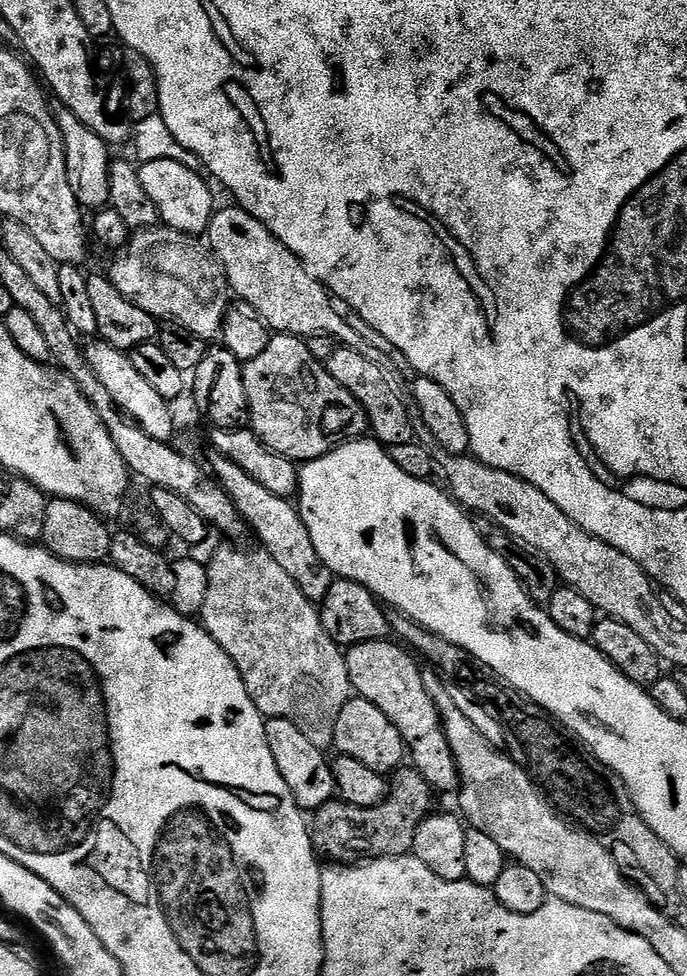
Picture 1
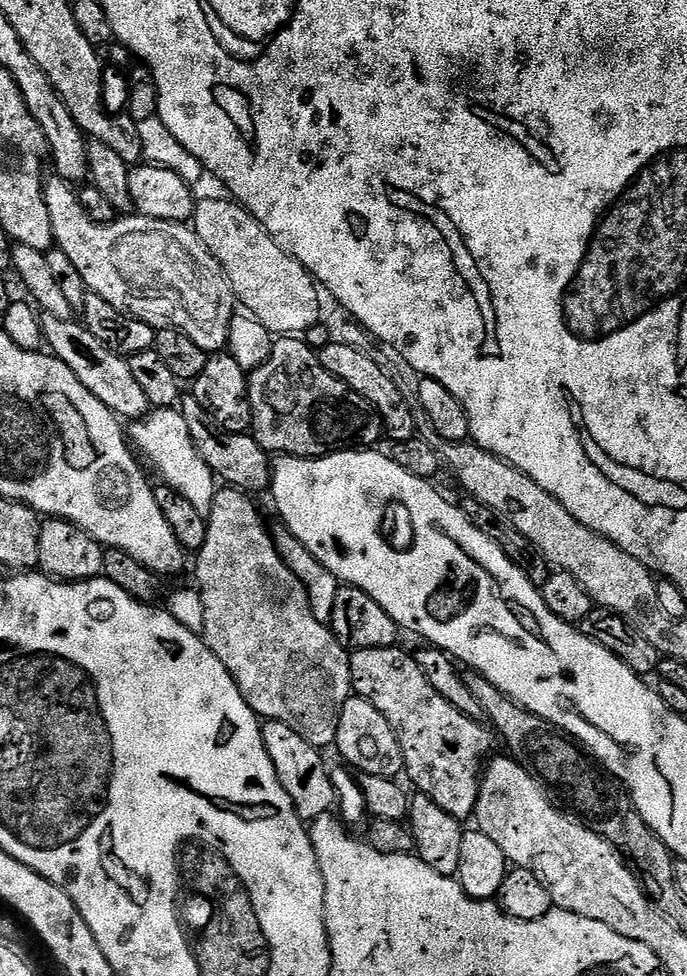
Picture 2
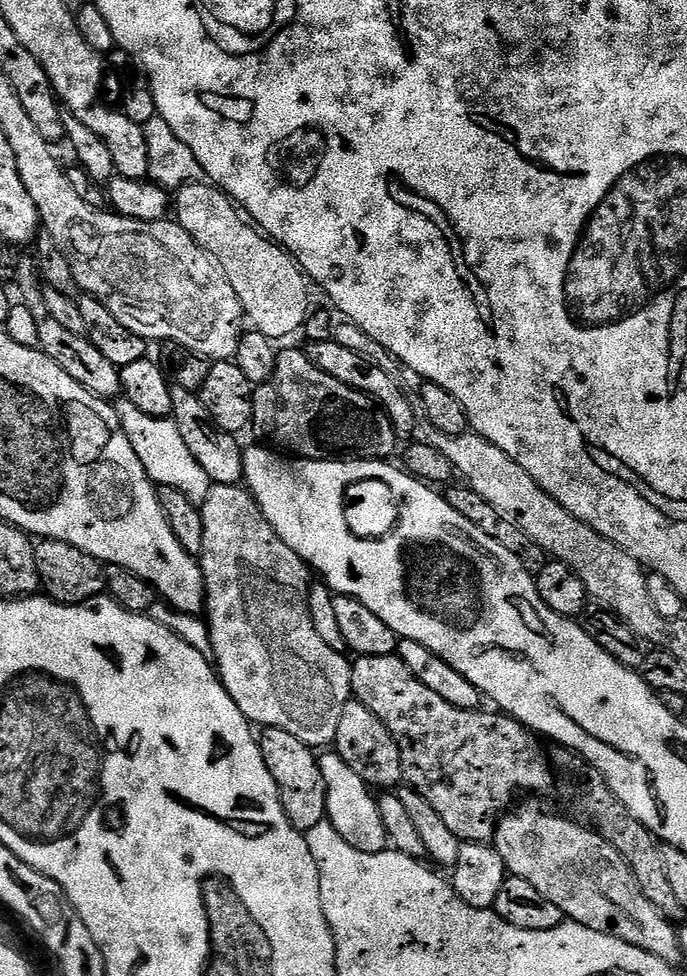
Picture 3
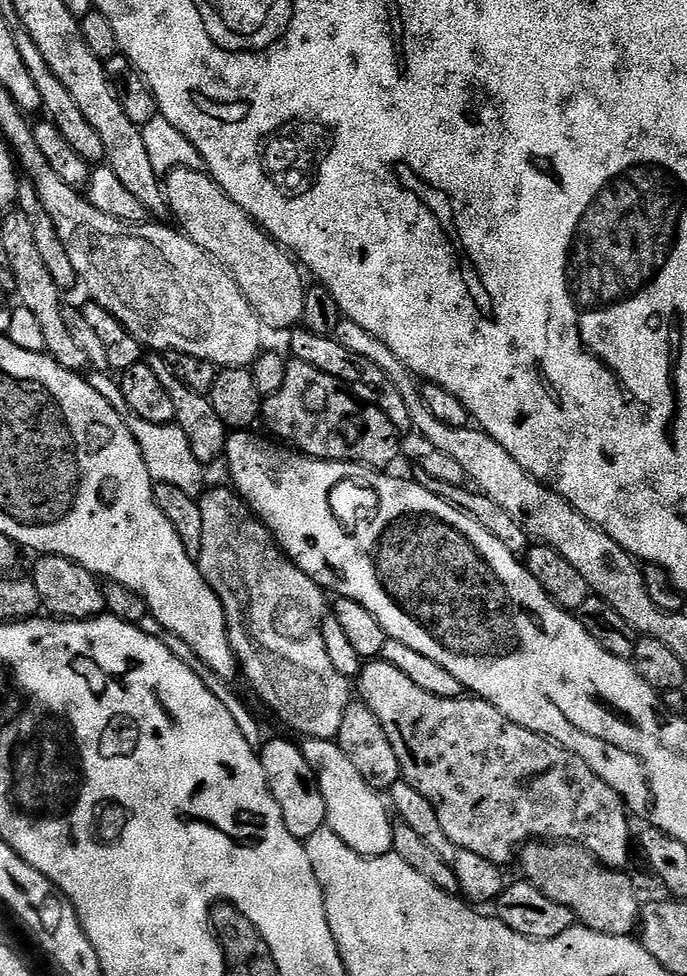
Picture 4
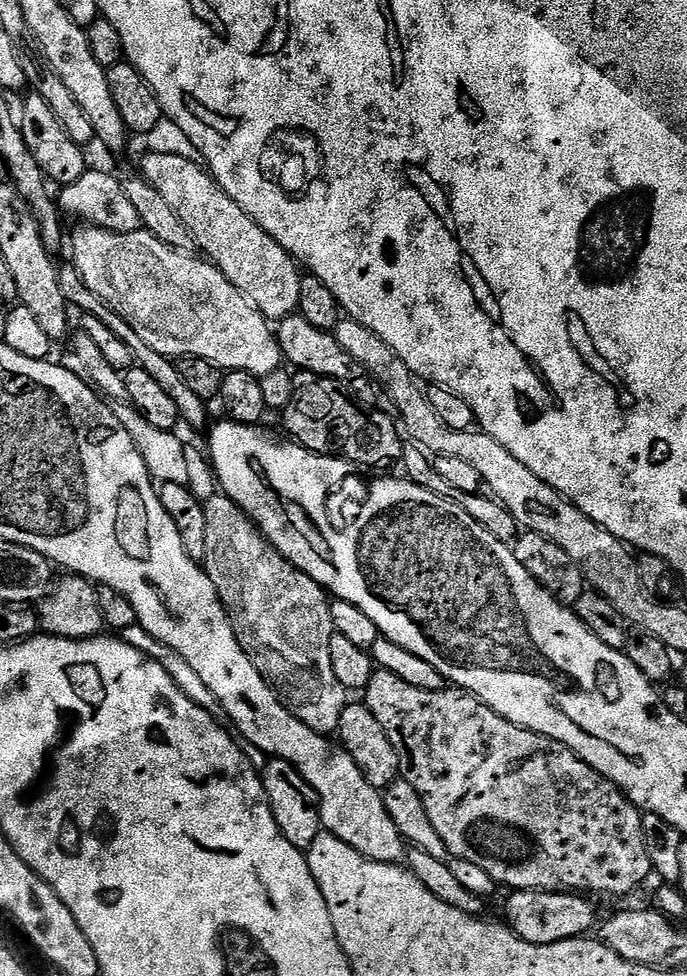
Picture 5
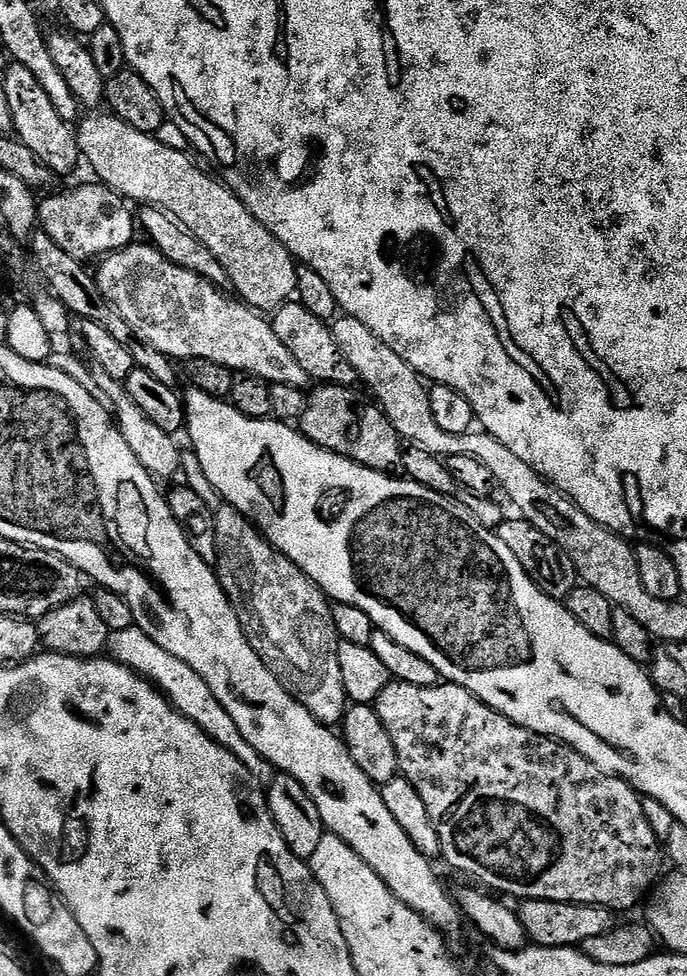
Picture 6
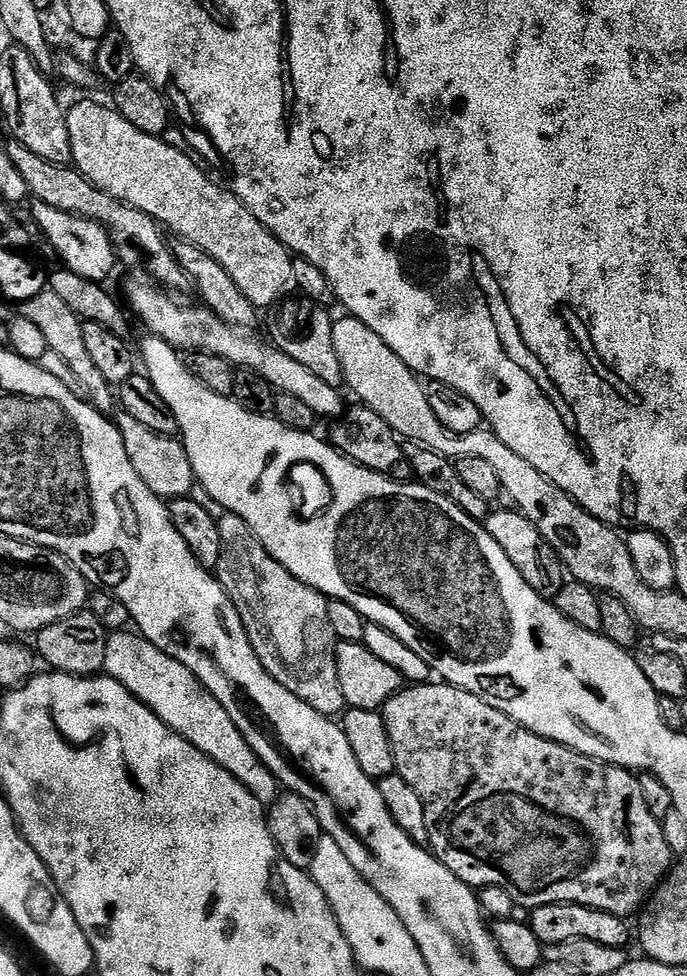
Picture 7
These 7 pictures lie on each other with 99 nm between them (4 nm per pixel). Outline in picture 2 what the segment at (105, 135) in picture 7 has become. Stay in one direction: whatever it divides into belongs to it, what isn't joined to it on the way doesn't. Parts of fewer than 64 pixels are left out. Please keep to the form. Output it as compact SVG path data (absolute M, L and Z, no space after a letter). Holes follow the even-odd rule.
M228 198L223 199L201 199L193 212L192 229L198 234L199 240L210 250L210 254L214 254L225 278L228 279L232 295L238 301L239 307L241 304L244 307L241 309L247 315L262 322L262 326L266 326L266 330L270 330L273 334L302 334L310 326L321 323L321 293L312 275L293 256L283 252L278 242L270 238L270 234L249 212L235 201Z

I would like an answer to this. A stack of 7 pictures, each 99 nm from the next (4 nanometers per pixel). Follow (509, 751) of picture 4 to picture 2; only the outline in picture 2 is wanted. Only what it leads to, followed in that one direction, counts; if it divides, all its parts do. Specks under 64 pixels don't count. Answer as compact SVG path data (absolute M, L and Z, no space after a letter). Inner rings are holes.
M403 647L375 648L374 650L358 650L350 656L350 674L352 675L352 691L360 696L386 722L390 722L390 730L398 738L398 746L402 746L402 758L404 759L404 772L412 779L415 791L419 795L430 798L446 810L455 820L464 822L476 811L478 802L478 790L480 789L480 777L483 773L486 761L493 755L491 731L479 719L467 716L459 712L430 682L426 682L426 674L422 674L415 655L410 651L403 652Z

